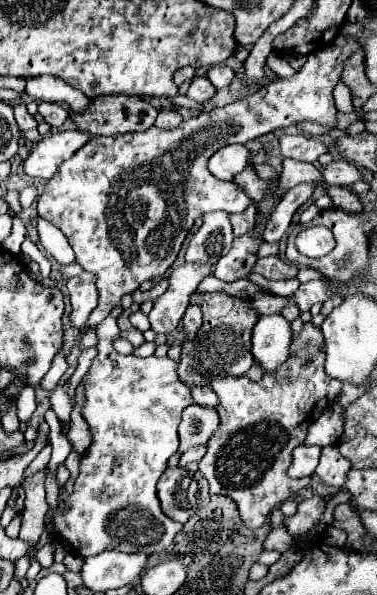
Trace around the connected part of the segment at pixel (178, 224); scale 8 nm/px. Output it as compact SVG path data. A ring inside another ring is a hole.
M339 36L323 50L309 54L305 66L291 78L273 80L261 86L255 94L245 96L229 106L213 108L211 112L201 112L193 120L181 122L177 128L163 130L153 126L147 132L93 136L83 148L79 148L79 152L75 152L75 156L71 156L59 166L59 172L55 172L55 176L45 184L43 192L37 198L37 214L65 234L83 270L93 272L97 276L99 304L89 314L87 324L81 328L81 334L95 330L97 324L105 320L115 306L121 304L121 298L139 288L141 282L157 280L171 268L195 218L199 218L203 212L219 208L231 214L239 214L251 204L251 198L239 188L235 188L233 182L215 180L215 176L207 172L207 160L215 154L215 150L229 144L245 144L277 128L285 128L305 120L319 122L325 126L335 124L337 108L333 102L333 86L341 78L343 60L347 60L347 56L355 52L355 48L359 48L355 40Z

